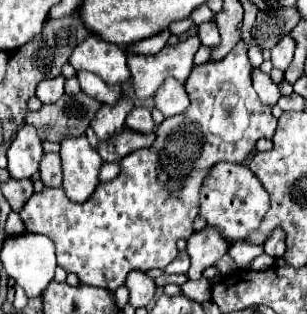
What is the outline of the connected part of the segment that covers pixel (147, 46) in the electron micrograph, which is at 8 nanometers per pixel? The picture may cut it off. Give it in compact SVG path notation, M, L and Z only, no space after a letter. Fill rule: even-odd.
M165 29L165 31L161 31L161 33L157 33L157 35L153 35L153 37L149 37L149 39L143 39L143 41L139 41L139 43L135 43L129 51L133 51L133 53L137 51L137 53L143 53L143 55L159 53L159 51L165 47L167 37L169 37L169 31Z

